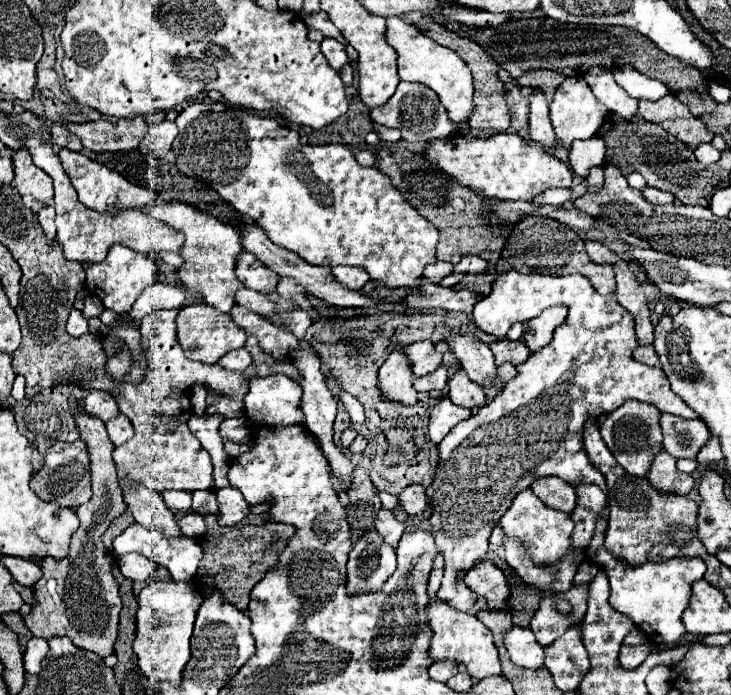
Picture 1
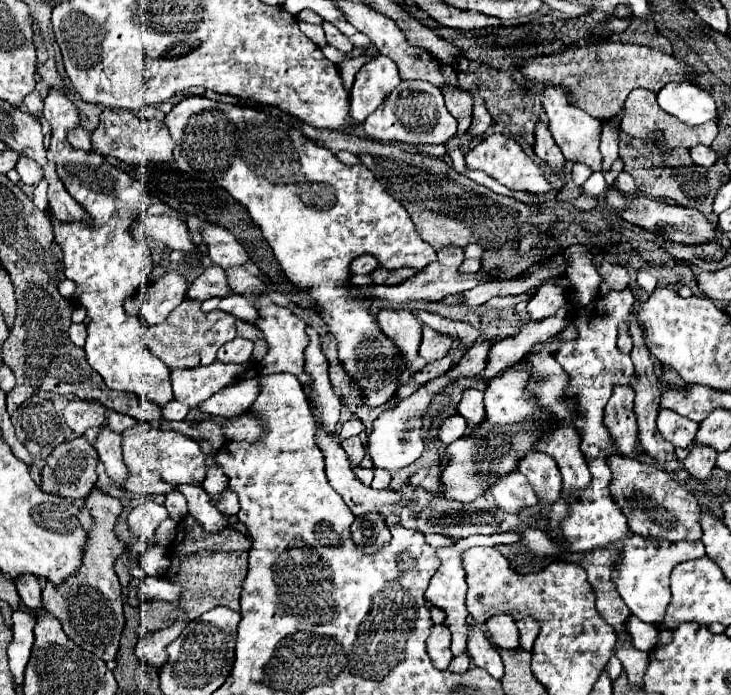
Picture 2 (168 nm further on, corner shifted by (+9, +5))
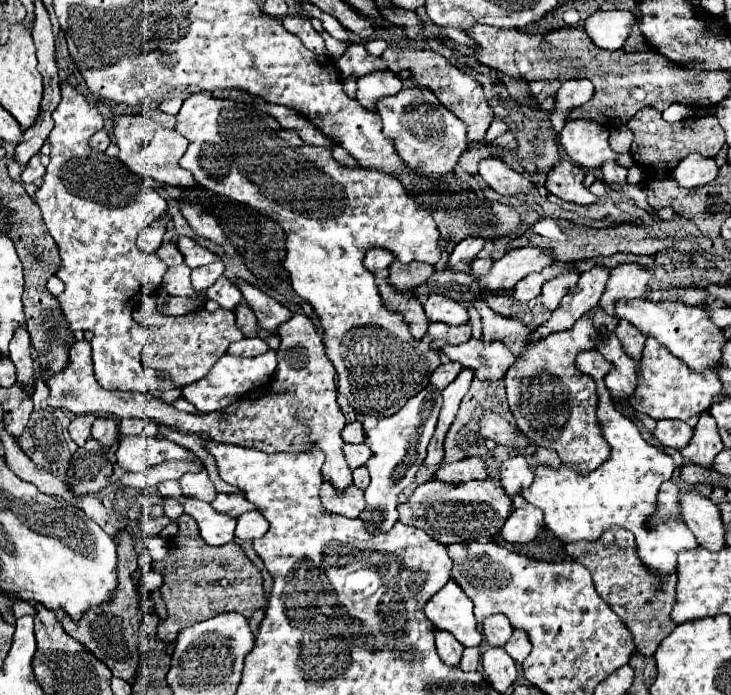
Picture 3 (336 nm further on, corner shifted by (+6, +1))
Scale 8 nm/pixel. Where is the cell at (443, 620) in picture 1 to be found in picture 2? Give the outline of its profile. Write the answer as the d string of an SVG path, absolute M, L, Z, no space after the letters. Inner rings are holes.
M469 625L467 627L467 653L473 661L473 665L489 671L495 679L503 677L503 663L497 653L497 649L491 645L487 639L485 631L479 625Z

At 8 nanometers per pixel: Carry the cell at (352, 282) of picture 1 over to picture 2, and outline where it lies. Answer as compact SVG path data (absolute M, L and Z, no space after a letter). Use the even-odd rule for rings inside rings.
M361 255L351 263L351 275L369 275L373 269L377 269L377 259L371 255Z

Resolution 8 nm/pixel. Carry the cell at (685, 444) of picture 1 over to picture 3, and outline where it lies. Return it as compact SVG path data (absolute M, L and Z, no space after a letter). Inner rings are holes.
M656 421L656 429L652 431L652 435L664 447L674 447L674 449L686 447L692 433L694 433L692 427L688 427L684 421Z

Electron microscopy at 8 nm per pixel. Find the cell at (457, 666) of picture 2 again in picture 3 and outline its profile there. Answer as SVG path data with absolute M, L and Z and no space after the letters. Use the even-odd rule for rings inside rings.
M474 647L474 649L464 649L464 655L462 655L462 661L460 661L460 669L462 671L478 671L480 669L480 647Z

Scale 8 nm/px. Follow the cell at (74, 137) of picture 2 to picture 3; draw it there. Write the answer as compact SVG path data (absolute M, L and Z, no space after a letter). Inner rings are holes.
M104 129L98 131L98 133L94 133L92 139L90 139L90 147L96 149L96 151L106 151L108 145L110 145L110 137L108 137L108 133Z

